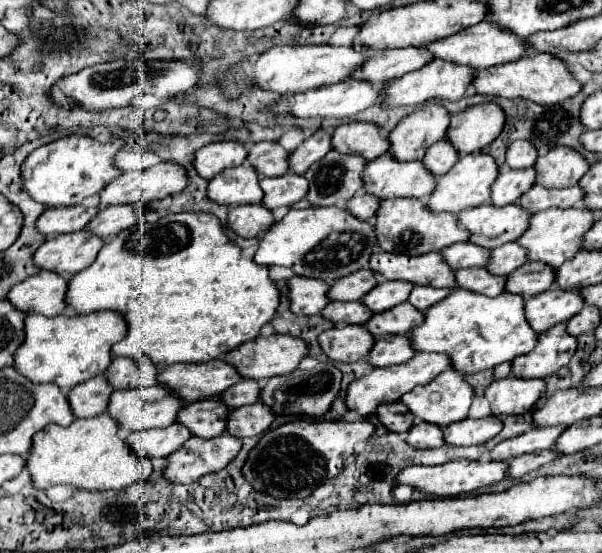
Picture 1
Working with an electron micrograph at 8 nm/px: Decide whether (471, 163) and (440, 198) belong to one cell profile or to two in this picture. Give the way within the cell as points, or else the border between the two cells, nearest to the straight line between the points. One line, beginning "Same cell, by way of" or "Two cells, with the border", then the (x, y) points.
Same cell, by way of (455, 179)

